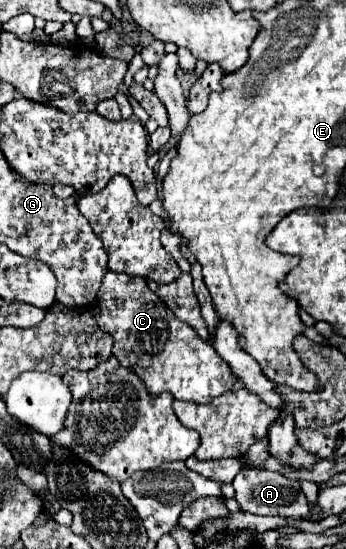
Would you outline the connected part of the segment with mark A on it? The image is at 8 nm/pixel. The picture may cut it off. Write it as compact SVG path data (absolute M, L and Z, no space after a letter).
M242 468L232 484L236 488L234 498L240 504L242 512L250 512L258 516L294 516L294 518L310 516L310 506L304 492L300 490L300 482L292 482L278 472Z

